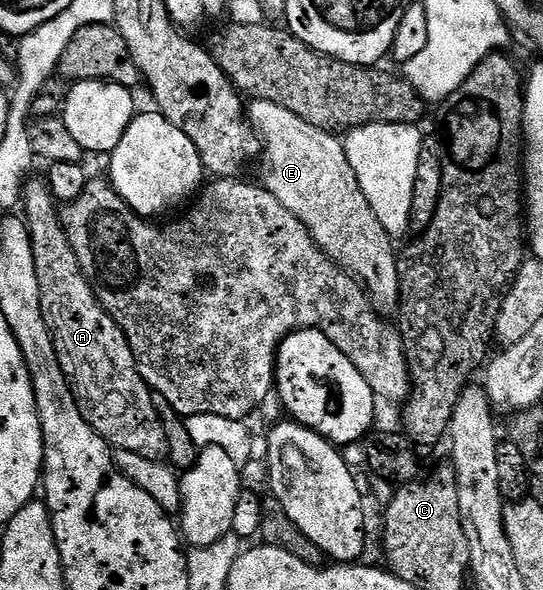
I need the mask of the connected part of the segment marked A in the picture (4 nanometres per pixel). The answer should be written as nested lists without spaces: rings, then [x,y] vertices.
[[[29,178],[23,185],[23,203],[22,218],[28,226],[34,249],[42,313],[46,317],[62,373],[66,373],[82,417],[116,451],[130,449],[130,453],[150,457],[150,461],[167,460],[166,429],[158,417],[158,409],[154,409],[154,392],[138,373],[136,358],[123,329],[100,304],[100,298],[80,269],[53,188],[48,188],[40,179]]]

